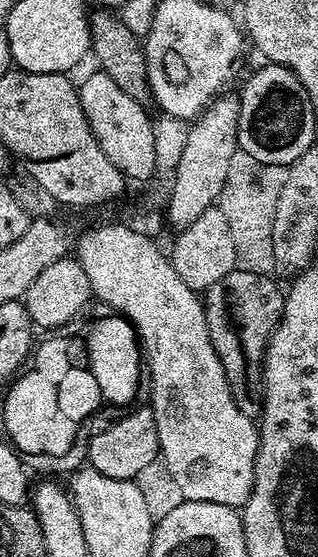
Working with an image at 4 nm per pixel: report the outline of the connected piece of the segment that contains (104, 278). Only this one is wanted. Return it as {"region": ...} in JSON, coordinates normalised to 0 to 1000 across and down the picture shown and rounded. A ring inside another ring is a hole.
{"region":[[[399,400],[387,402],[314,402],[305,409],[289,409],[280,417],[264,417],[233,438],[233,460],[248,467],[258,485],[270,485],[270,499],[283,499],[289,531],[314,537],[321,544],[343,546],[355,562],[374,564],[393,575],[412,578],[428,591],[431,605],[440,612],[450,645],[459,648],[459,682],[478,688],[478,720],[472,731],[484,743],[484,758],[497,758],[497,794],[503,795],[503,819],[516,840],[528,846],[528,855],[541,860],[541,869],[569,885],[582,898],[619,898],[623,901],[686,901],[698,908],[723,908],[752,914],[786,894],[792,874],[799,873],[799,829],[811,815],[818,799],[818,772],[808,756],[767,741],[764,731],[748,724],[736,709],[736,697],[717,691],[717,675],[704,670],[708,648],[695,646],[679,632],[679,623],[667,618],[667,596],[660,594],[660,573],[642,562],[642,548],[632,533],[547,485],[538,465],[497,442],[487,429],[459,425],[450,420],[428,420],[406,409]]]}

